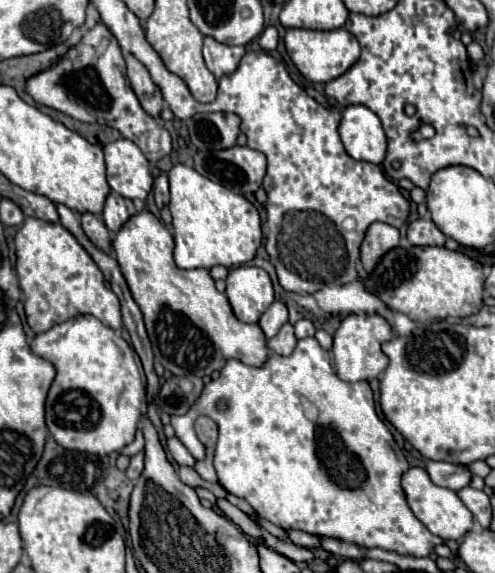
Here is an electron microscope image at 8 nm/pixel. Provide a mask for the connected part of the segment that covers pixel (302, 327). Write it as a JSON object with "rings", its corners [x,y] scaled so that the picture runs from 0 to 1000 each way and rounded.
{"rings":[[[606,557],[594,564],[594,578],[598,578],[598,588],[602,592],[614,592],[614,588],[630,588],[634,585],[634,567],[626,557]]]}

